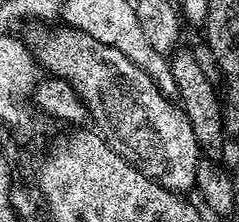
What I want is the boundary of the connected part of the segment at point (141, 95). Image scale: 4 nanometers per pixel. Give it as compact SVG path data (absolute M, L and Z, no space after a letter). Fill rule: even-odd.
M34 26L25 34L24 41L41 67L51 77L66 80L74 87L92 124L94 120L93 127L98 135L117 156L122 156L124 162L169 192L189 193L189 188L193 189L198 183L200 149L181 107L165 96L136 62L80 30L61 27Z

